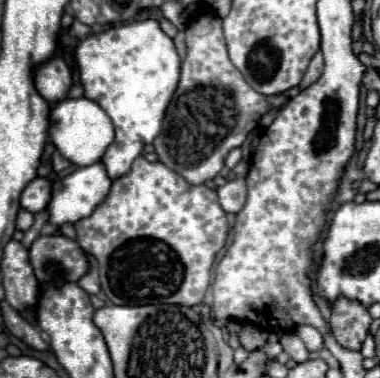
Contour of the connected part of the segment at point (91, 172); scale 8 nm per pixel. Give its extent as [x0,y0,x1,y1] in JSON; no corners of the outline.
[47,163,111,227]

